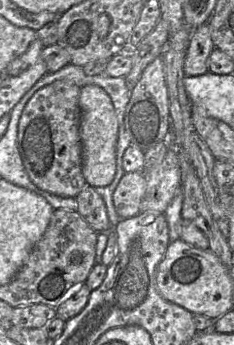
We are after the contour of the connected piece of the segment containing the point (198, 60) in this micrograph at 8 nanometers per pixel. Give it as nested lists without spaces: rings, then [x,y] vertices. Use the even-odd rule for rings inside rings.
[[[207,22],[195,29],[191,37],[183,66],[185,76],[199,76],[207,73],[208,59],[214,49]]]

